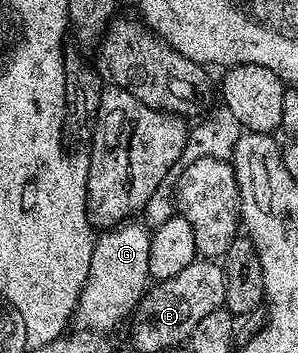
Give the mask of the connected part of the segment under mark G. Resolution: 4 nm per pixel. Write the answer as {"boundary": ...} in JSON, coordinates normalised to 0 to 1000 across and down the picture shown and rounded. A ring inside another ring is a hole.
{"boundary":[[[443,620],[409,637],[389,637],[383,649],[346,654],[319,674],[319,708],[312,734],[299,745],[299,790],[265,839],[265,856],[252,873],[248,918],[279,932],[309,932],[319,943],[359,943],[409,915],[430,892],[450,890],[463,861],[480,850],[483,830],[500,816],[507,782],[500,779],[500,688],[510,652],[463,637],[463,623]]]}

